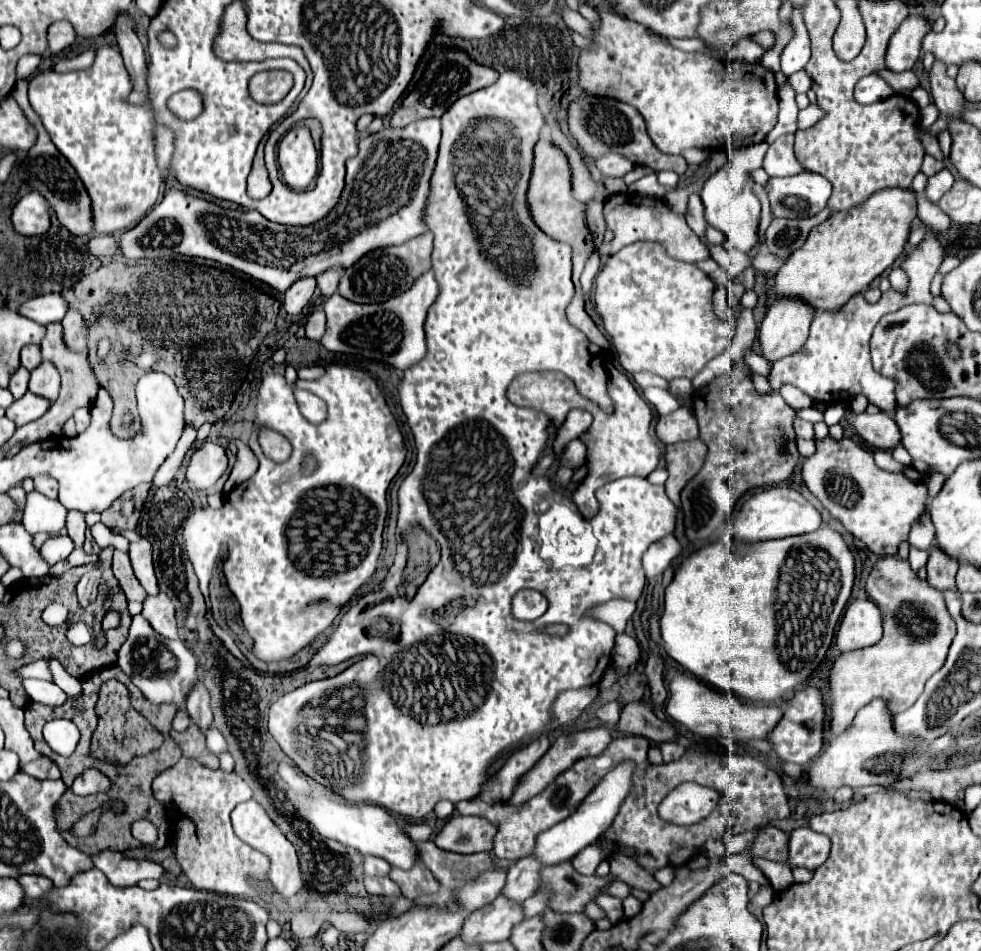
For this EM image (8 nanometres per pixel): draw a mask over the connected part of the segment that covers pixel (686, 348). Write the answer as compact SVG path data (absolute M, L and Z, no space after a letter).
M643 241L623 247L619 253L611 255L595 281L595 307L603 319L603 327L619 355L619 363L625 371L649 371L665 379L689 377L693 379L713 357L721 355L737 329L737 309L739 301L731 299L725 315L717 309L717 283L705 275L697 265L675 261L667 257L663 245Z

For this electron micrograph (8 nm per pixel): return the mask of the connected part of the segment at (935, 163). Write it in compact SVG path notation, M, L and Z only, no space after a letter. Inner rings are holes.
M926 153L921 166L921 171L925 173L927 177L931 177L945 167L943 161L936 160L933 156Z

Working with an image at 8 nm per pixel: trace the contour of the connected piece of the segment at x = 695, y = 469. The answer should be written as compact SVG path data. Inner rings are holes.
M701 439L683 443L683 449L669 449L667 445L665 463L667 463L669 479L665 483L665 491L675 507L681 507L679 493L701 471L705 455L707 455L707 445Z

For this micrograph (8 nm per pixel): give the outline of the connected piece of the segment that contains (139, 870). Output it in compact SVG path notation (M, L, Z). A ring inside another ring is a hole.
M101 851L91 859L115 887L131 887L141 879L161 879L165 873L161 865L147 859L129 859L121 851Z

